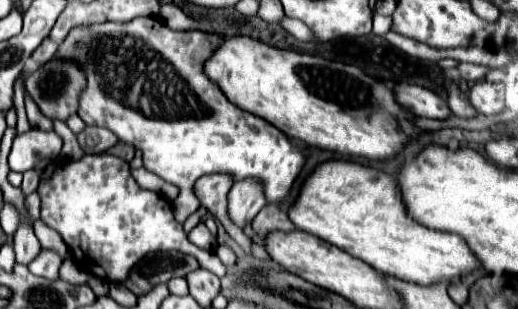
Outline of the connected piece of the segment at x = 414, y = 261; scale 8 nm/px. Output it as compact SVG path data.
M327 160L317 164L315 170L305 178L297 200L287 210L287 216L299 230L311 232L317 238L325 238L329 244L367 262L377 272L393 274L415 284L433 284L439 280L453 282L455 278L463 278L465 274L481 268L461 236L429 230L405 214L405 206L397 194L397 182L393 176L371 166L363 166L359 162Z

